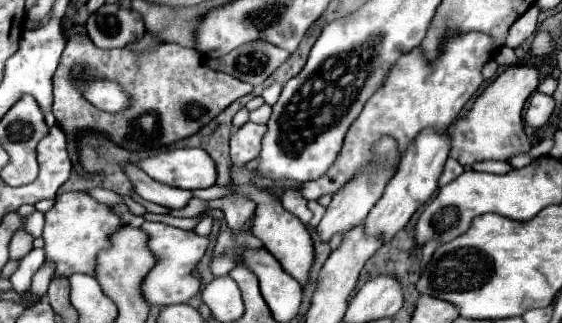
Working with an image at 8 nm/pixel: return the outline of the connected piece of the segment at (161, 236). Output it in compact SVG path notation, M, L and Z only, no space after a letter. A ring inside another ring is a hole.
M142 223L142 229L148 235L148 249L156 257L154 267L144 277L140 291L150 305L172 305L172 303L186 303L200 291L200 281L190 277L200 259L204 257L210 239L200 237L194 231L184 231L178 227L170 227L164 223Z

